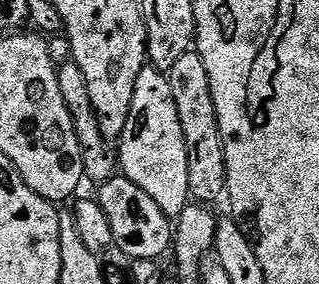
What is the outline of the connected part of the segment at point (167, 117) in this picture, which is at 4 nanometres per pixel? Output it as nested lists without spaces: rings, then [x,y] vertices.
[[[150,65],[141,69],[135,81],[123,135],[117,141],[118,166],[122,176],[151,196],[170,219],[181,217],[191,203],[187,170],[189,152],[170,81],[162,70]]]

